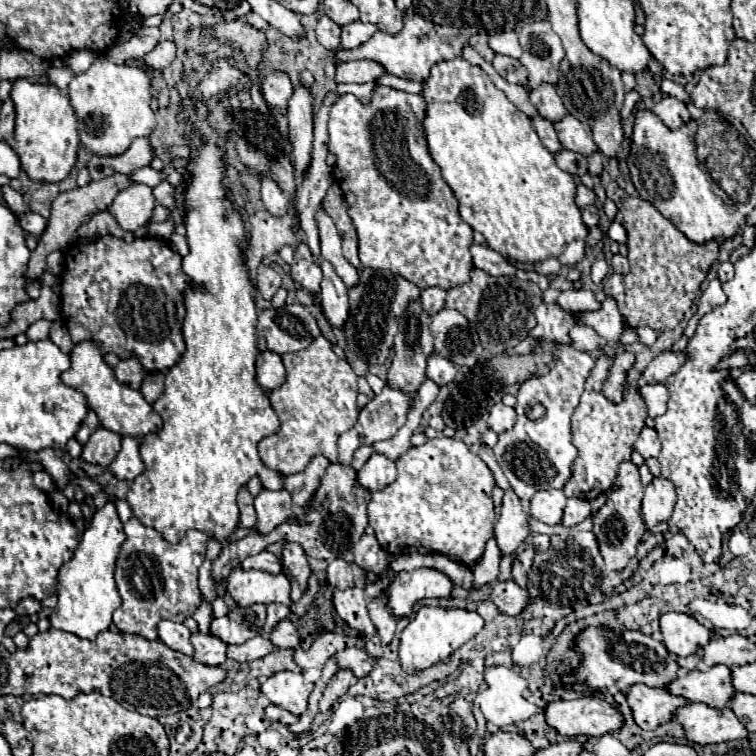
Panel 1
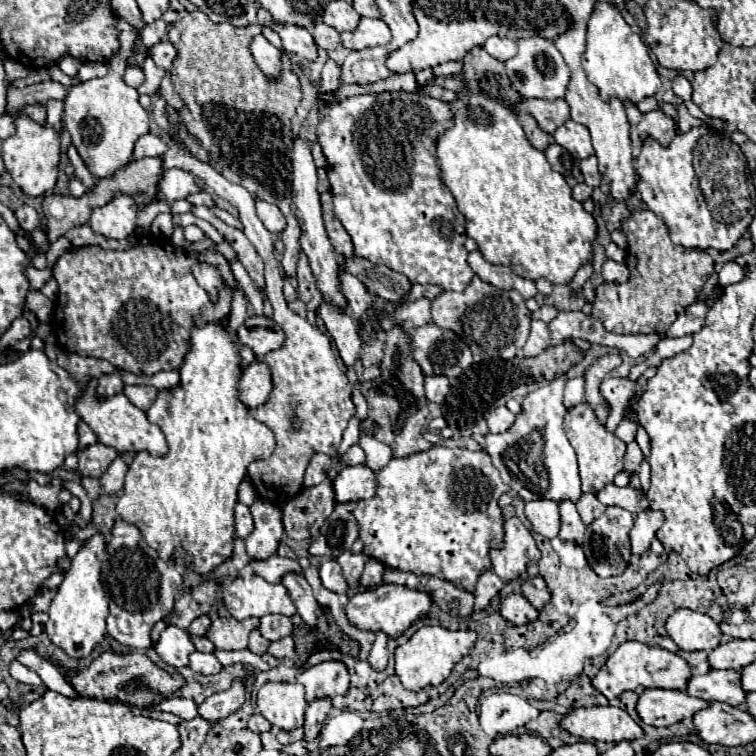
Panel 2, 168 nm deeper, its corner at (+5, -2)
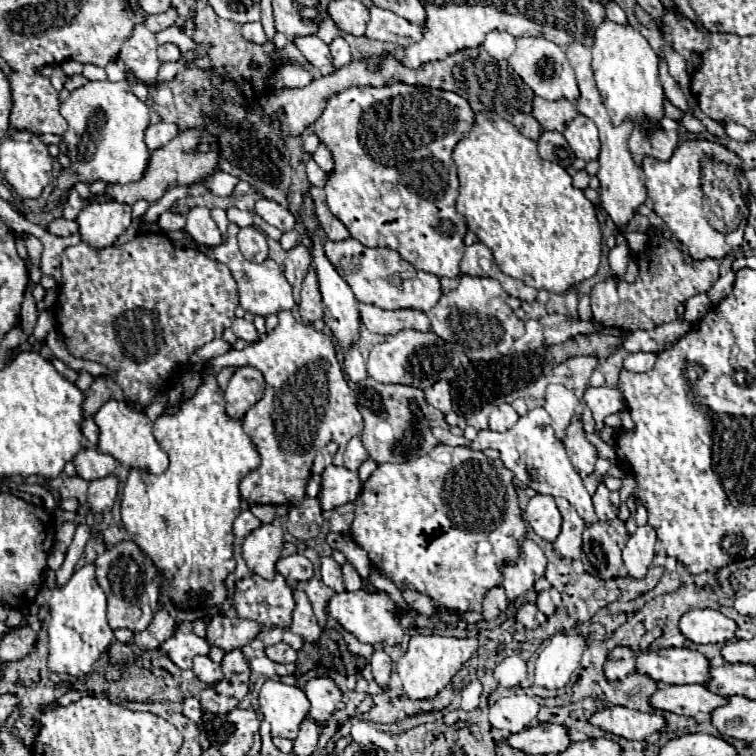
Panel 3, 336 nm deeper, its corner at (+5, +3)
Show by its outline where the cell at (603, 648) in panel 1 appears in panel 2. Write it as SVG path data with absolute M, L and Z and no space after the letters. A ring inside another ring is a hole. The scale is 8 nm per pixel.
M626 641L608 657L608 661L602 665L602 669L592 679L592 685L606 699L614 699L622 691L636 691L638 687L646 687L646 689L660 687L660 689L682 691L688 679L690 679L690 665L676 653L670 653L662 647L650 647L640 641Z

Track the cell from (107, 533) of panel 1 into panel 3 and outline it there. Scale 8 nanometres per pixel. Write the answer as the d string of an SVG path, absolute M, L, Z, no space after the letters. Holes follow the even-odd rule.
M88 564L74 572L74 576L60 588L44 586L36 596L40 606L50 608L50 656L48 668L56 674L70 674L74 678L82 678L92 672L94 662L110 648L116 640L112 628L106 622L106 594L100 590L94 578L94 564Z

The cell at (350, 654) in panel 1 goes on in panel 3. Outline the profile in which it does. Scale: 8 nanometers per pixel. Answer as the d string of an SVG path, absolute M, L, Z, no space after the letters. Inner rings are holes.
M314 678L306 684L304 690L312 704L310 718L318 724L318 728L324 728L330 722L330 716L334 714L336 704L342 698L338 686L330 678Z

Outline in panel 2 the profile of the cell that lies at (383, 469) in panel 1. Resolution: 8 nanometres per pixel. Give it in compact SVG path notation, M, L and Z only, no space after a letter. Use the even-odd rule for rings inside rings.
M366 465L346 467L334 479L334 493L336 501L360 501L370 499L376 493L376 473Z

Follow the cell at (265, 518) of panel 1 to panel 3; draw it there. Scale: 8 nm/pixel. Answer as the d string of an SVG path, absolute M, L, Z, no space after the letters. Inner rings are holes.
M264 524L244 538L242 554L252 572L272 580L276 574L276 562L282 554L282 530L274 524Z

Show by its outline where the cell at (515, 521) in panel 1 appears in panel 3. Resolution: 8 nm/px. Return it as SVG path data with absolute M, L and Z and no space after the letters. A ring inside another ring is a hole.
M526 538L524 544L522 544L522 552L520 552L518 564L502 568L504 590L506 590L508 600L514 602L522 594L532 590L536 580L540 576L544 576L544 570L546 570L544 552L530 538Z

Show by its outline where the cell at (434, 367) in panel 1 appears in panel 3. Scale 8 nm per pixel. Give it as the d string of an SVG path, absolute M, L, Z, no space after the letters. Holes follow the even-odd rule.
M440 380L438 384L434 384L430 390L426 390L426 400L428 404L432 404L434 408L442 410L444 414L452 412L452 398L450 398L450 386L446 380Z

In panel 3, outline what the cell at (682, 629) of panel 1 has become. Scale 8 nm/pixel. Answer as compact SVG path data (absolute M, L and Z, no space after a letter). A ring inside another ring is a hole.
M692 610L680 620L682 634L694 644L724 644L736 638L736 622L718 610Z

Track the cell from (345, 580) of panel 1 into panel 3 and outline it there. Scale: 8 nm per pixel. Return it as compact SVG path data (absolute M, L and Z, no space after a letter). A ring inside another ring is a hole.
M328 556L328 558L322 558L322 580L326 586L330 586L334 592L344 592L344 582L342 582L342 570L340 570L340 564Z

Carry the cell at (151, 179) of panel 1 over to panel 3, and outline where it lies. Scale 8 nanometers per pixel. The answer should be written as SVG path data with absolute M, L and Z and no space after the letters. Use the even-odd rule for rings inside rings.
M218 170L218 176L210 176L210 180L204 180L204 184L216 196L230 196L234 192L234 188L236 188L238 182L240 182L238 176L232 176L232 174L222 172L222 170Z

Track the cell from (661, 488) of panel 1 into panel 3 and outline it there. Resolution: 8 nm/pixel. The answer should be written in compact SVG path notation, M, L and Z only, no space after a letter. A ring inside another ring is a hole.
M638 526L636 532L628 538L626 548L622 550L622 560L628 570L628 578L640 580L646 576L646 570L654 558L656 532L650 526Z

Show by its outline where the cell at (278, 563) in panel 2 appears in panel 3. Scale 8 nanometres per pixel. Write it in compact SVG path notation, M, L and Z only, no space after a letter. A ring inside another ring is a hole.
M304 554L280 558L278 564L276 564L276 570L278 570L278 574L282 574L286 578L288 584L300 582L300 580L310 580L314 576L312 562Z

